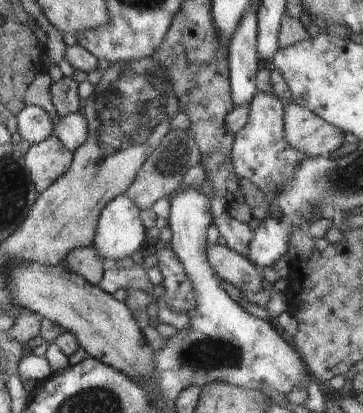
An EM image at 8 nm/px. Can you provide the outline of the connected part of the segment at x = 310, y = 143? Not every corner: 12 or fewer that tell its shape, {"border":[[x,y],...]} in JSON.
{"border":[[288,102],[288,143],[308,157],[327,157],[345,134]]}

